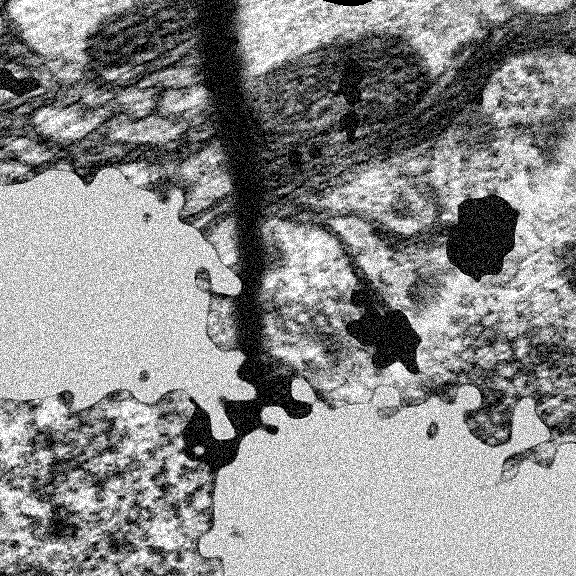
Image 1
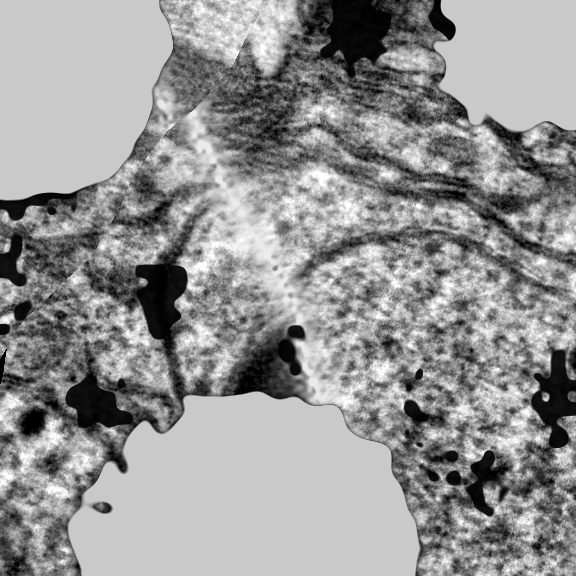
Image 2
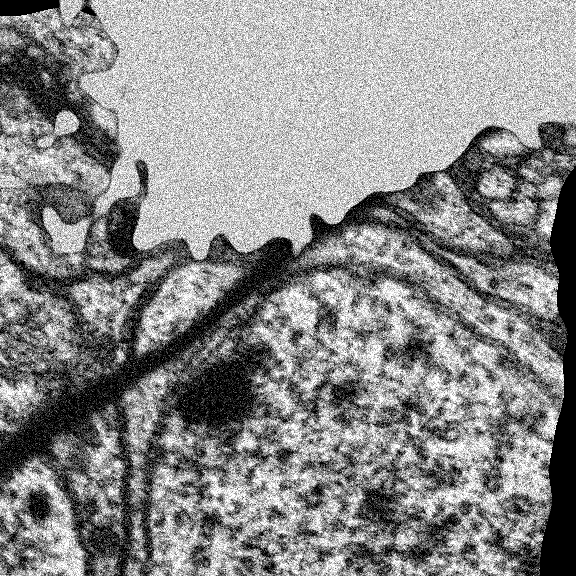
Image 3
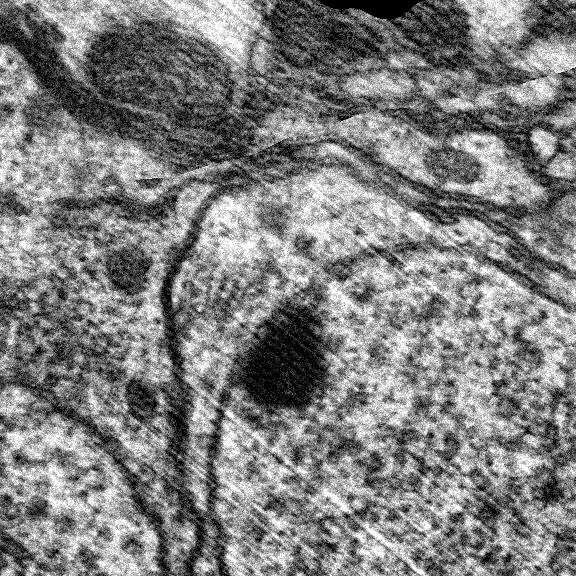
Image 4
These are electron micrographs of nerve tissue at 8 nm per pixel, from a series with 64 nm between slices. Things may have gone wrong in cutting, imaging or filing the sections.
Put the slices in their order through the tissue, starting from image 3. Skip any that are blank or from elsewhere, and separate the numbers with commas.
3, 2, 4, 1

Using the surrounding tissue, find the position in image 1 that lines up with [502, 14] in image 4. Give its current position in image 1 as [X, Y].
[45, 40]

